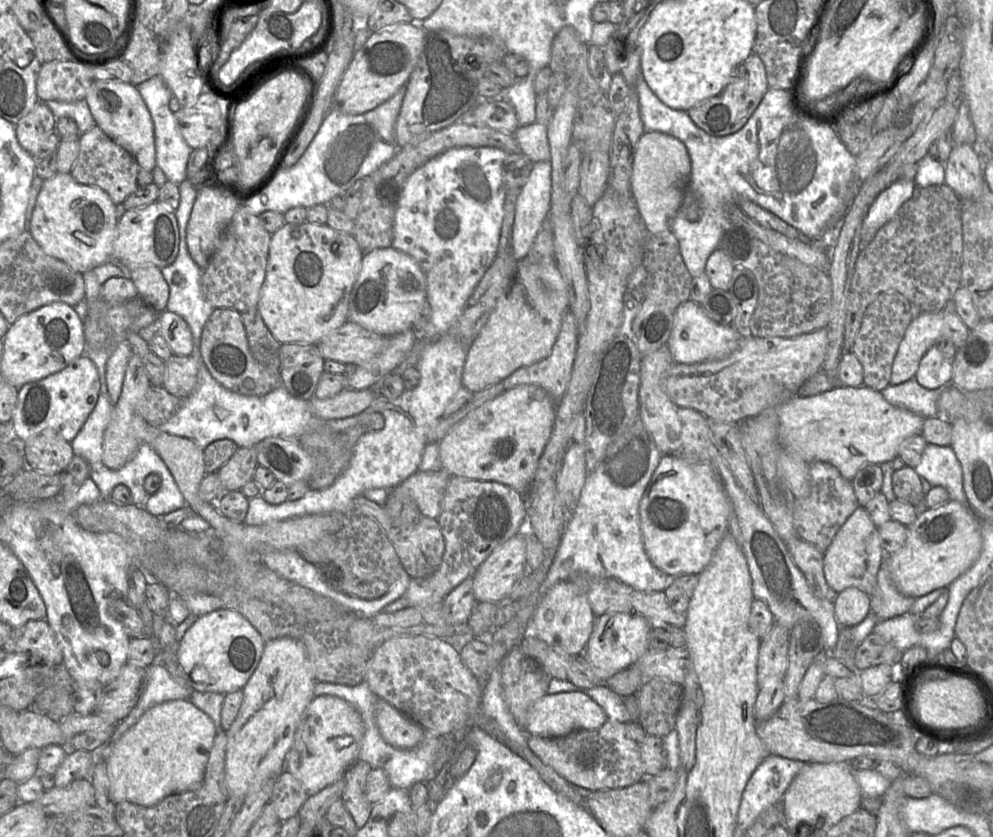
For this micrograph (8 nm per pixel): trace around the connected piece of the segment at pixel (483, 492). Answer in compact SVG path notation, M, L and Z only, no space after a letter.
M451 476L436 519L442 532L445 551L440 565L429 575L411 578L405 596L410 607L441 604L445 597L466 578L473 576L480 564L500 545L524 530L527 519L527 501L513 488L495 481L482 481Z

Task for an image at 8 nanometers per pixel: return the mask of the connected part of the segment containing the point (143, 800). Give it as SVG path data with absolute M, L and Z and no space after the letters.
M189 699L152 706L106 755L113 800L150 807L168 795L197 789L203 782L215 736L213 721Z

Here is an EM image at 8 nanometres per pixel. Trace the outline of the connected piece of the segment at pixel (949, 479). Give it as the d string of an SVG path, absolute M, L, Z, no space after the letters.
M927 444L915 472L929 484L944 487L950 500L968 505L963 486L963 471L952 447Z

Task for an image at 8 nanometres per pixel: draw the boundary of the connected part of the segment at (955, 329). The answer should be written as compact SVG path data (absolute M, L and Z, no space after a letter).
M943 309L939 312L921 312L918 317L912 319L899 344L892 364L890 385L897 385L914 378L921 358L930 347L937 345L941 340L948 339L958 349L965 344L969 332L970 329L955 311Z

